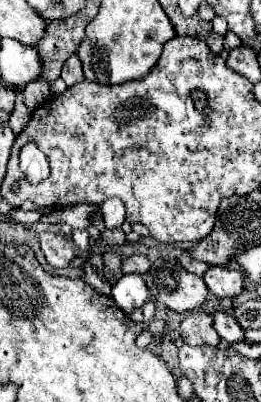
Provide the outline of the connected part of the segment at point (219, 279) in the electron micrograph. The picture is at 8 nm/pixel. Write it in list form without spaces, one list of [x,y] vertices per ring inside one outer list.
[[[209,267],[203,275],[203,281],[207,283],[209,291],[219,299],[237,297],[243,293],[243,275],[237,269]]]

